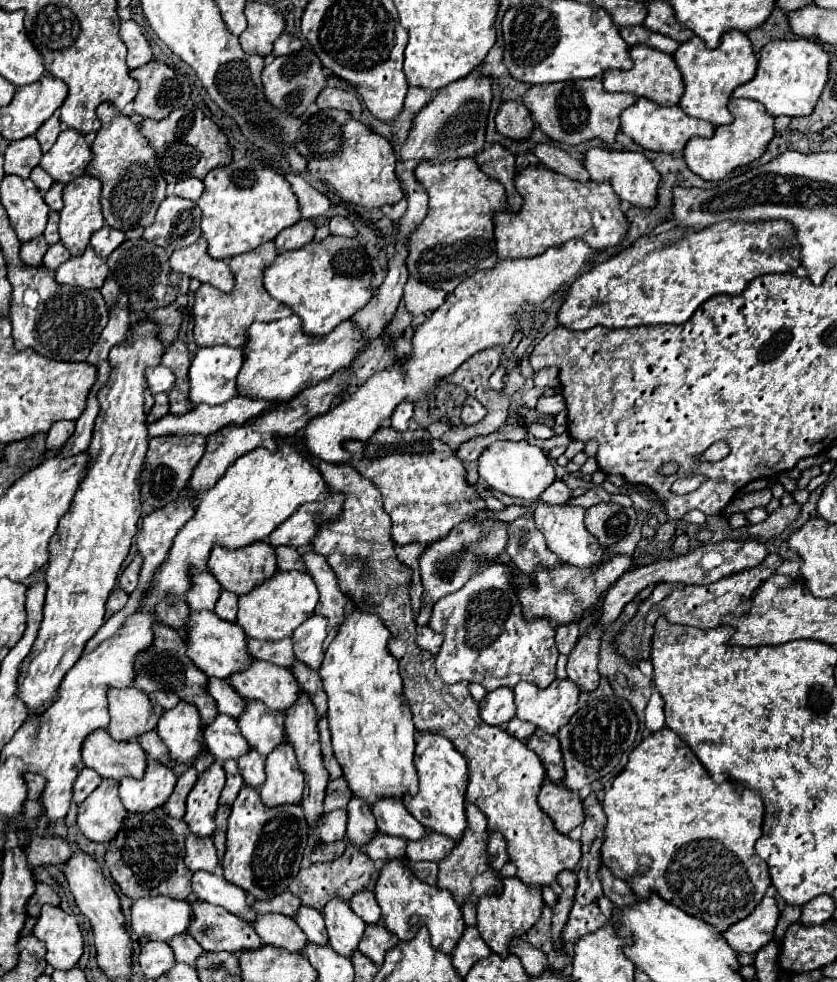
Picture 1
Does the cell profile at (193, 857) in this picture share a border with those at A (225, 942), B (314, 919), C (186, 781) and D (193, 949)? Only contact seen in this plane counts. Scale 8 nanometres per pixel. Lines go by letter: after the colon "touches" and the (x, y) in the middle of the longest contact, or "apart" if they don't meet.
A: apart
B: apart
C: touches (184, 855)
D: apart

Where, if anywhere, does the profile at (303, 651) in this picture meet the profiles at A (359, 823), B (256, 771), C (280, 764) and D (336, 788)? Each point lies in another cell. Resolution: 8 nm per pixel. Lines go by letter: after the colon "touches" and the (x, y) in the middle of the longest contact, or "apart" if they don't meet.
A: touches (322, 660)
B: apart
C: apart
D: apart

